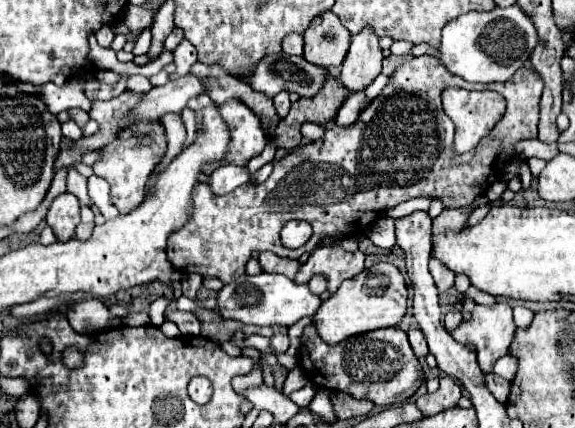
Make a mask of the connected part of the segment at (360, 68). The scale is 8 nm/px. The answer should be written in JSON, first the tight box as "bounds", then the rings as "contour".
{"bounds":[340,28,382,92],"contour":[[[362,28],[360,34],[352,36],[350,50],[342,62],[340,82],[350,92],[364,90],[380,74],[382,58],[380,38],[370,28]]]}

